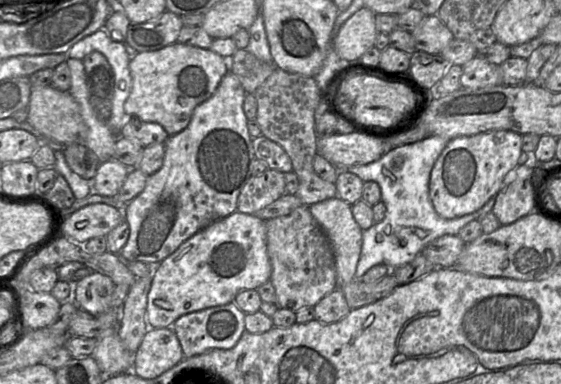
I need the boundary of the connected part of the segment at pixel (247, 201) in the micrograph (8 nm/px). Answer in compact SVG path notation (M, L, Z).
M267 169L259 176L250 177L237 198L236 211L254 214L286 193L285 173Z

